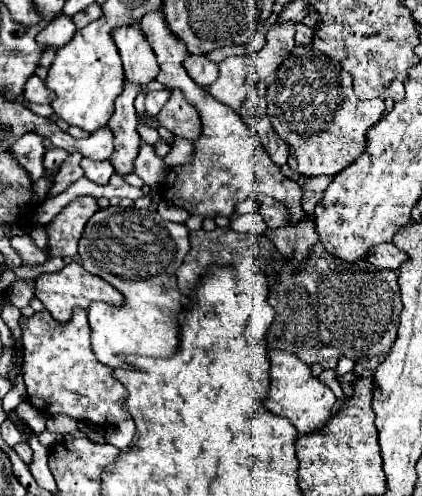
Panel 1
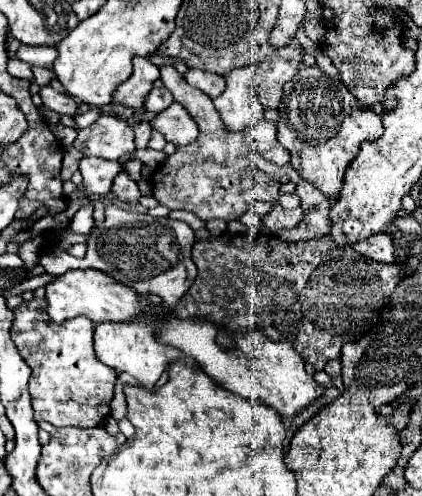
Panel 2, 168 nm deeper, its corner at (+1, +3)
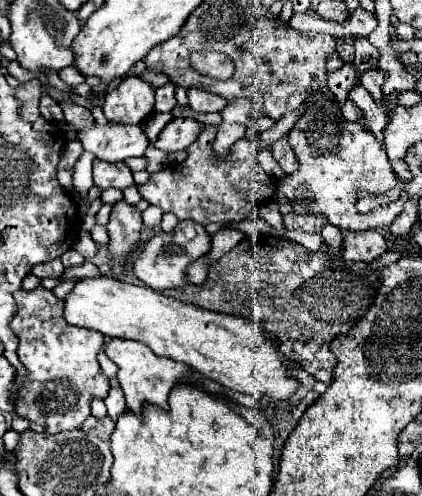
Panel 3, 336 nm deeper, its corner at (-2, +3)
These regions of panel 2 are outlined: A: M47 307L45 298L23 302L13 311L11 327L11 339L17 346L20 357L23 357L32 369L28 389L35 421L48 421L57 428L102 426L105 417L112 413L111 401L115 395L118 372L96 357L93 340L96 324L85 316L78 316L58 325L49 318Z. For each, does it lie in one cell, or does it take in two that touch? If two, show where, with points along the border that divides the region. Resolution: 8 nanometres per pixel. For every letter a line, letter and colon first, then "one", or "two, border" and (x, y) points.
A: one

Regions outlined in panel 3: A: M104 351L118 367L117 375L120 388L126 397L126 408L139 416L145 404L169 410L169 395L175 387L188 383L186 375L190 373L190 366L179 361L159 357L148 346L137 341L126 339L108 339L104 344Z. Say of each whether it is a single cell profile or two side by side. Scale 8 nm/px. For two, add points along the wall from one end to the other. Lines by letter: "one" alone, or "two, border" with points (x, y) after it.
A: one

